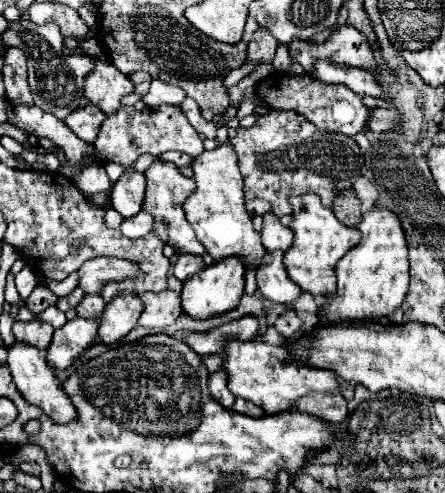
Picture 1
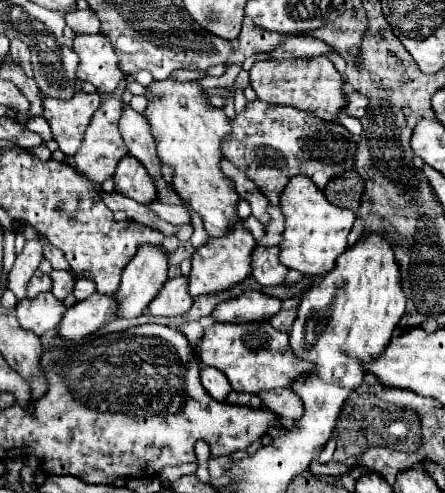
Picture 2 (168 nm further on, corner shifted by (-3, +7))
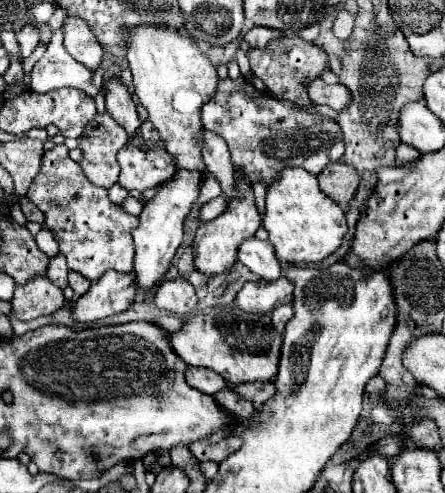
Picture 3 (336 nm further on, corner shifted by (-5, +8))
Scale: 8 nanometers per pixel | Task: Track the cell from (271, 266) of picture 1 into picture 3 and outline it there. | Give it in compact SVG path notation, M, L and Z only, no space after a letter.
M257 238L243 240L237 250L237 260L243 262L251 272L259 274L267 282L277 280L283 274L281 264L275 258L275 252L267 240L265 242L261 242Z

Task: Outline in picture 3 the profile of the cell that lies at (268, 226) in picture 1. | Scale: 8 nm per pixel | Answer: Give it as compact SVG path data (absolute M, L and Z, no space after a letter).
M203 130L203 142L201 142L201 156L205 162L207 172L215 174L217 180L221 182L223 194L227 198L235 198L235 166L231 164L229 148L221 136L215 132Z

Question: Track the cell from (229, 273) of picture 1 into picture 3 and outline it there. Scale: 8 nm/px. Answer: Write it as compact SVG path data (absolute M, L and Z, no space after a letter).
M241 170L235 172L235 190L239 192L241 198L231 198L225 212L221 216L217 216L215 220L209 222L201 222L193 240L193 248L195 248L195 266L201 274L205 276L213 276L213 274L221 274L227 272L231 268L231 264L235 262L235 248L239 248L239 244L243 242L243 238L253 236L257 232L257 228L261 226L261 214L255 206L255 198L253 198L253 188L247 182L245 174Z

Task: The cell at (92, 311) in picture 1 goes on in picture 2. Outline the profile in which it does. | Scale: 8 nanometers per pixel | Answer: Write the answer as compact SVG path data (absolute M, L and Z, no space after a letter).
M77 279L73 295L75 295L75 299L77 299L77 301L83 301L83 299L91 297L95 291L97 291L97 289L95 289L93 281L89 281L89 279Z

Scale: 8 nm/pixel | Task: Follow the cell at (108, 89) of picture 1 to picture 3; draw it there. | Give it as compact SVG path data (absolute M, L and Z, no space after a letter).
M67 16L63 22L63 44L65 50L81 64L85 64L89 70L97 70L103 60L103 48L91 36L91 30L81 18Z

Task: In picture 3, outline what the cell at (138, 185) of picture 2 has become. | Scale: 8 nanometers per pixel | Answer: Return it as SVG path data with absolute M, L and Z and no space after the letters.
M149 120L143 122L139 126L139 130L135 132L135 136L129 138L129 142L117 154L117 160L121 164L119 184L129 192L145 192L149 188L155 188L155 186L167 182L177 172L175 158L165 150L159 132L155 130L155 126Z

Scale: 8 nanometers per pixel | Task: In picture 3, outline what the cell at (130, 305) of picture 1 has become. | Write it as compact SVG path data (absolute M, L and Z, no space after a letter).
M177 170L177 174L159 186L157 194L143 204L143 210L139 214L139 226L133 228L133 240L135 240L135 276L139 288L145 292L153 284L157 284L165 272L169 270L171 258L175 256L181 240L183 240L183 222L191 212L193 202L199 198L203 172L199 170Z

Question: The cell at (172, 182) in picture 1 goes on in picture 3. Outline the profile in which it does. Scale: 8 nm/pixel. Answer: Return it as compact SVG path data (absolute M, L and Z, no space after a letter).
M111 76L103 82L103 92L105 92L107 112L113 116L115 122L119 122L129 132L129 136L133 136L141 126L141 120L127 86L121 82L121 78Z

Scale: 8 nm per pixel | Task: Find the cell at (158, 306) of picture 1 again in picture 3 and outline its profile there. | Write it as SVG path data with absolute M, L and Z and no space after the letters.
M185 278L165 280L159 284L159 290L153 298L157 308L167 310L175 316L189 316L197 306L197 292Z

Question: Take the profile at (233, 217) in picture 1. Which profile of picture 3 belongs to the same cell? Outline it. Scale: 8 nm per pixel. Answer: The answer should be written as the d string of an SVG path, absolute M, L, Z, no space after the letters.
M139 26L139 28L123 28L123 30L127 32L127 36L125 36L127 62L133 72L135 94L139 96L141 104L147 108L149 120L153 122L153 126L163 136L167 152L171 152L171 156L175 156L177 168L191 168L191 170L201 168L201 172L205 172L203 158L199 156L199 140L201 140L199 132L203 132L199 108L209 100L211 92L215 92L215 84L219 82L217 70L213 68L209 58L205 54L201 54L201 50L191 40L191 36L187 36L183 30L169 28L169 26Z

